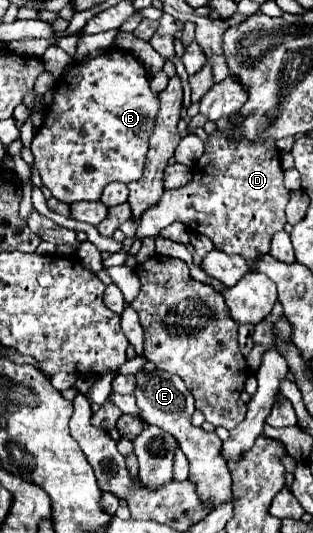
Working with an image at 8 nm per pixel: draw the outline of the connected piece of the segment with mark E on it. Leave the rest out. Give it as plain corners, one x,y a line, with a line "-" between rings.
160,370
154,372
138,372
136,374
138,382
136,382
136,402
140,408
140,416
142,422
146,424
156,424
162,430
166,430
168,434
172,434
182,452
186,454
188,462
190,462
190,476
188,480
196,486
196,494
200,494
202,502
208,502
212,508
218,504
224,504
228,500
232,500
232,480
230,480
230,472
226,468
224,458
220,458
220,446
222,440
212,432
204,432
202,428
196,428
192,424
192,412
194,412
194,398
192,394
186,390
184,382
174,376
174,374
166,374

